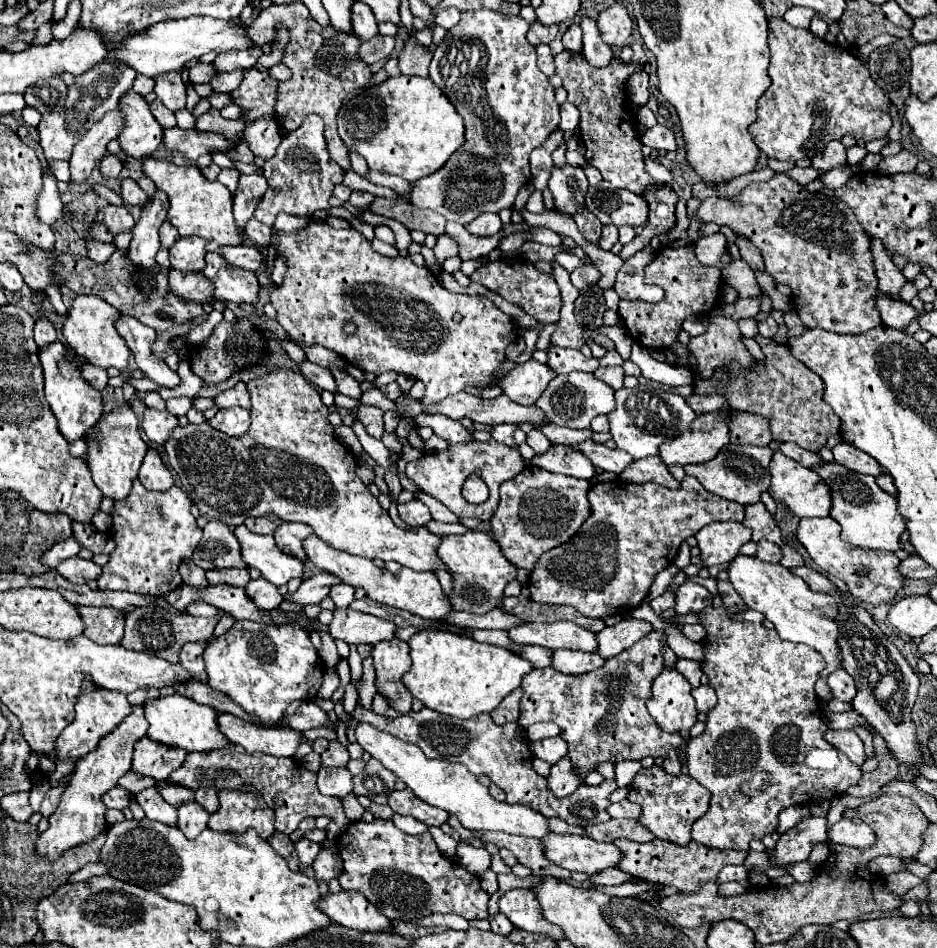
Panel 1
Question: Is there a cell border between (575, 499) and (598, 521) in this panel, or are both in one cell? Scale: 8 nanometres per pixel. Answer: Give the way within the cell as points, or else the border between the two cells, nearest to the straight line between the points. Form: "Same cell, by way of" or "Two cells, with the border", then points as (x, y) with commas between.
Two cells, with the border (533, 569), (536, 561), (544, 553), (554, 549), (554, 547), (567, 543), (591, 515), (588, 499), (591, 486)

